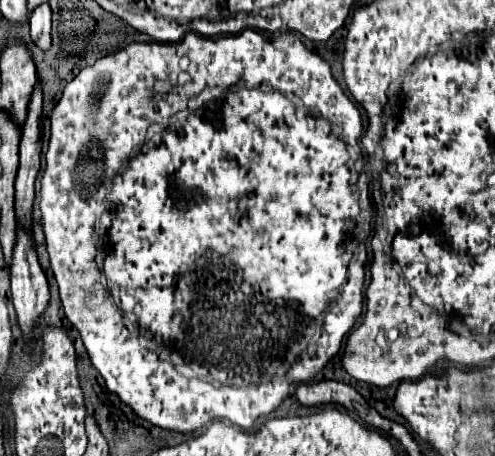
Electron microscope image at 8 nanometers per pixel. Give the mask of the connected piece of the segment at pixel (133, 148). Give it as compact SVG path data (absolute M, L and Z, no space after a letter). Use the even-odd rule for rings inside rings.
M247 28L245 32L241 32L239 36L221 36L221 38L205 38L205 36L199 36L195 32L189 32L179 44L159 44L159 42L133 42L129 44L127 48L115 52L115 54L109 54L101 60L97 60L93 66L87 66L83 68L63 90L63 96L61 100L57 102L57 106L53 108L50 116L51 122L51 136L49 138L49 146L47 154L45 154L45 172L43 172L43 178L41 178L41 200L39 200L39 206L41 206L41 224L43 224L43 232L45 232L45 242L47 242L47 252L49 252L49 262L51 262L51 270L55 274L55 280L59 284L59 294L61 294L61 304L63 304L63 310L65 310L65 316L67 320L73 324L73 328L79 330L81 334L81 340L87 348L87 354L91 358L91 366L103 376L105 380L105 386L109 392L117 394L119 400L123 400L125 406L129 406L141 420L147 420L149 424L153 426L159 426L163 430L171 430L171 432L181 432L181 434L191 434L195 430L199 430L201 426L213 422L213 420L229 420L231 424L237 424L241 426L243 430L251 430L255 428L257 420L263 418L263 416L269 416L273 410L277 410L281 406L281 402L289 396L289 386L295 382L295 384L303 384L303 382L309 382L311 378L315 378L323 368L325 364L341 350L341 344L343 344L343 338L351 332L351 328L355 326L355 322L359 320L361 316L361 310L363 310L363 284L365 284L365 264L367 264L367 246L365 246L365 240L367 240L367 230L361 230L361 210L359 210L359 188L357 188L357 172L363 171L364 163L361 158L361 150L359 150L359 134L363 132L363 118L361 118L361 112L359 108L347 98L347 94L341 90L341 86L337 84L337 80L333 78L331 74L331 66L327 60L323 60L319 54L307 50L303 46L303 42L299 40L297 34L293 32L281 32L281 34L261 34L261 32L255 32L251 28ZM179 56L187 56L189 58L189 68L187 68L187 74L191 76L191 80L201 80L203 84L215 84L215 86L221 86L223 92L229 92L229 94L223 94L221 100L213 102L215 108L221 108L221 110L205 110L201 108L197 112L197 118L187 118L183 122L183 126L175 126L173 132L165 132L165 142L155 146L155 144L145 144L145 130L147 126L155 120L155 102L153 102L153 82L155 80L169 80L169 62L171 66L175 66L175 62L179 60ZM333 124L341 124L341 134L335 134L333 132ZM349 150L353 154L357 154L355 166L353 166L353 160L349 156ZM101 214L109 214L109 224L105 226L105 238L107 238L107 244L105 244L105 250L103 250L103 268L100 269L95 261L97 254L97 234L95 234L95 222L99 220ZM355 240L361 242L361 250L363 252L351 252L351 248L355 248Z

